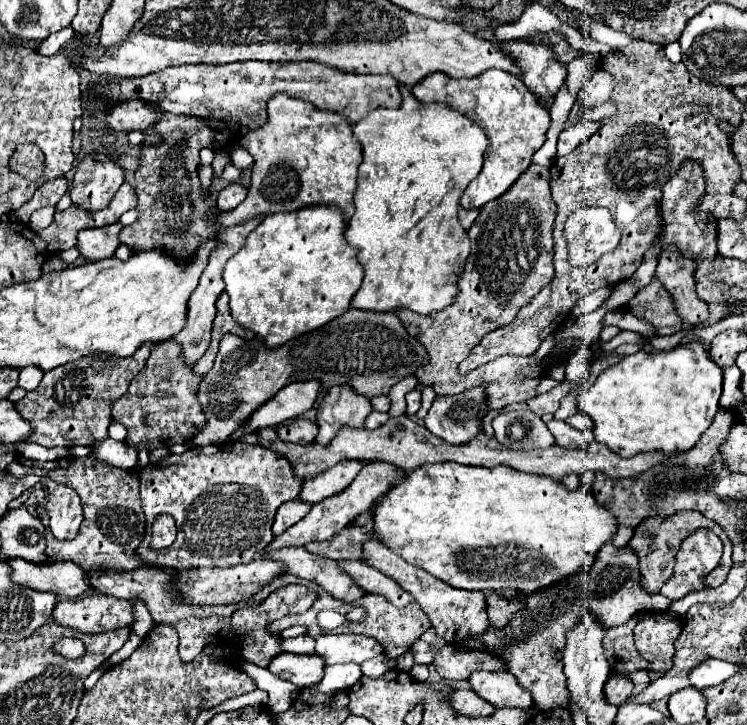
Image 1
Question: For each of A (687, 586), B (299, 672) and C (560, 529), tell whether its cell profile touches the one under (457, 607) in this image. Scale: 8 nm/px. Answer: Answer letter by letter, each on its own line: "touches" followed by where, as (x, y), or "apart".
A: apart
B: apart
C: touches (423, 569)

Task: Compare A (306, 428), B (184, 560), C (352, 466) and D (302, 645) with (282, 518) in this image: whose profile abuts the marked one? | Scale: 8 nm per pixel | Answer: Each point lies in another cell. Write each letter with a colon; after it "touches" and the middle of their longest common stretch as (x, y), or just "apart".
A: apart
B: touches (275, 514)
C: touches (304, 501)
D: apart

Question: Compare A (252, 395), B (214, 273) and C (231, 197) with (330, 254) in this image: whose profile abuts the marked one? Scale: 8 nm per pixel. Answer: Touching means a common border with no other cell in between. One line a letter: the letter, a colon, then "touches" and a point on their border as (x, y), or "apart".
A: touches (299, 335)
B: touches (235, 254)
C: apart

